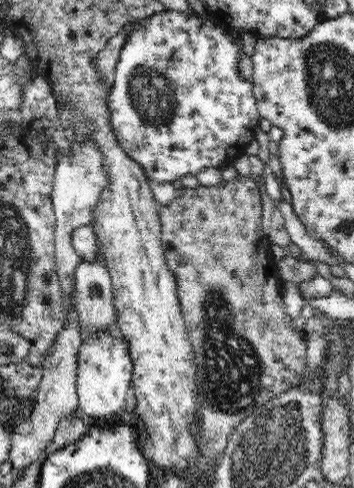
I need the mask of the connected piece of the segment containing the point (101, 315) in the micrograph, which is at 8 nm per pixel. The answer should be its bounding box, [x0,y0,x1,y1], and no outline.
[75,249,114,335]

